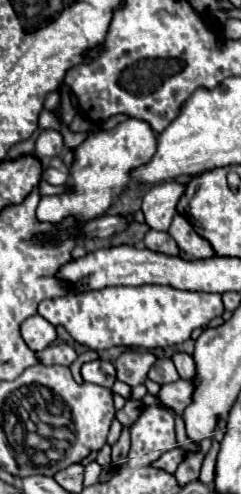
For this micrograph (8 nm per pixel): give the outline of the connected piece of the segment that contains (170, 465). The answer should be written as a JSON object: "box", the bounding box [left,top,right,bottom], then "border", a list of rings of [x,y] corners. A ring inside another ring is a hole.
{"box":[152,447,184,473],"border":[[[176,447],[176,449],[172,449],[172,451],[166,451],[158,461],[152,463],[152,467],[164,469],[166,473],[176,473],[176,469],[178,469],[182,457],[184,457],[184,451],[182,451],[180,447]]]}

